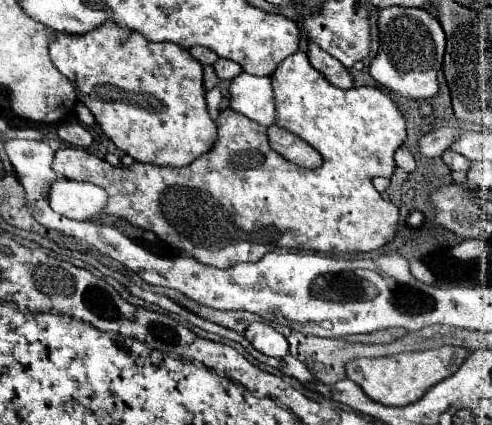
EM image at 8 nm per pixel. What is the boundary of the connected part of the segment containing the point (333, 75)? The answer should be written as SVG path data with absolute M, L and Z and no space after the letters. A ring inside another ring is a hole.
M314 43L308 45L308 59L310 59L312 67L318 69L332 85L342 87L342 89L350 89L352 87L350 71L338 59L334 59L326 51L322 51L318 45L314 45Z

